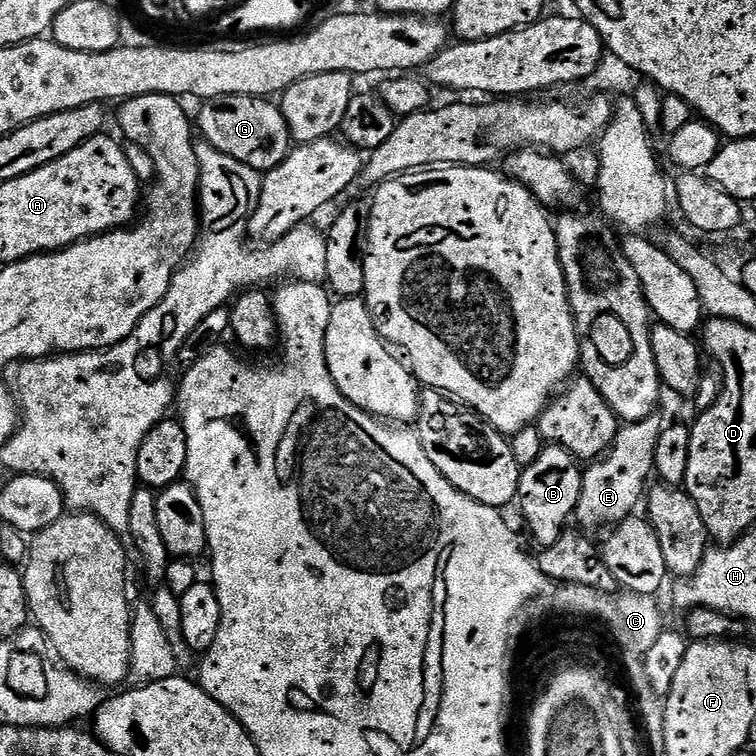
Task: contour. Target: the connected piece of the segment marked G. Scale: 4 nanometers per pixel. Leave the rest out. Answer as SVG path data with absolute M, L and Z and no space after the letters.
M230 94L216 100L206 100L199 105L200 113L194 116L194 124L202 135L203 143L214 146L230 158L238 158L255 172L267 174L287 158L294 141L279 103L263 96Z

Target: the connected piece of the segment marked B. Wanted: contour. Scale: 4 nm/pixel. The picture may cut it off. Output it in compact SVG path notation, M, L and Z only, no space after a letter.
M547 445L542 454L527 465L520 474L517 503L526 524L541 549L552 546L566 530L567 520L573 517L581 497L583 469L579 461L560 445Z

